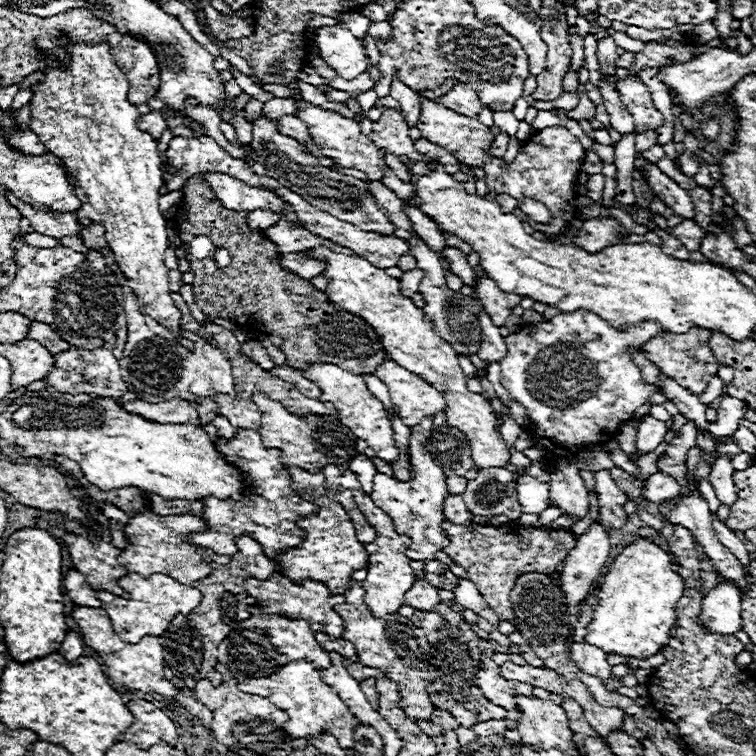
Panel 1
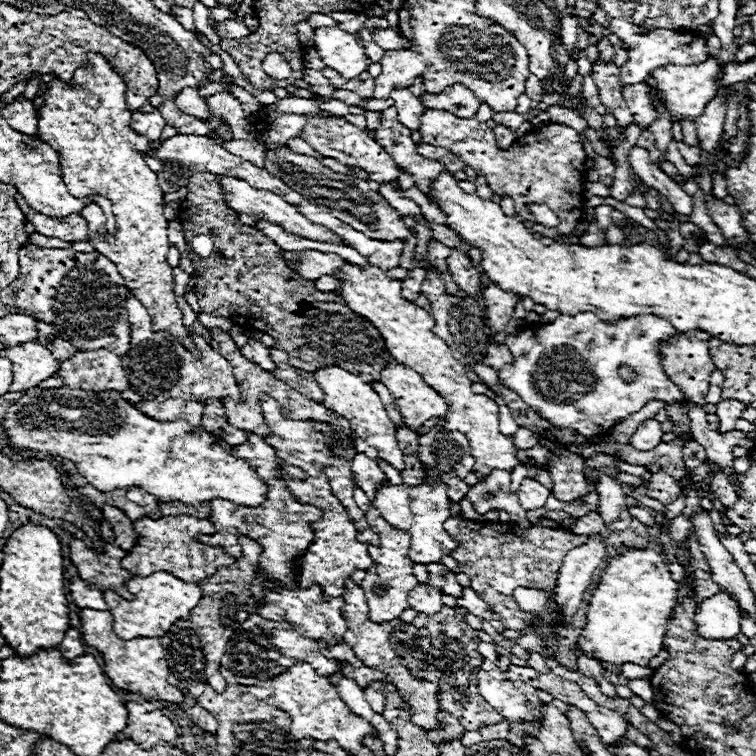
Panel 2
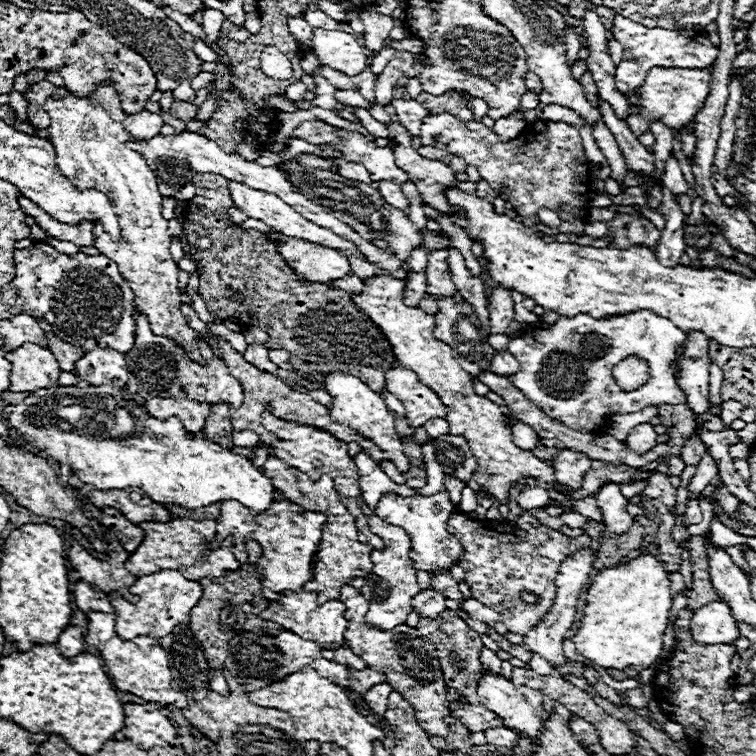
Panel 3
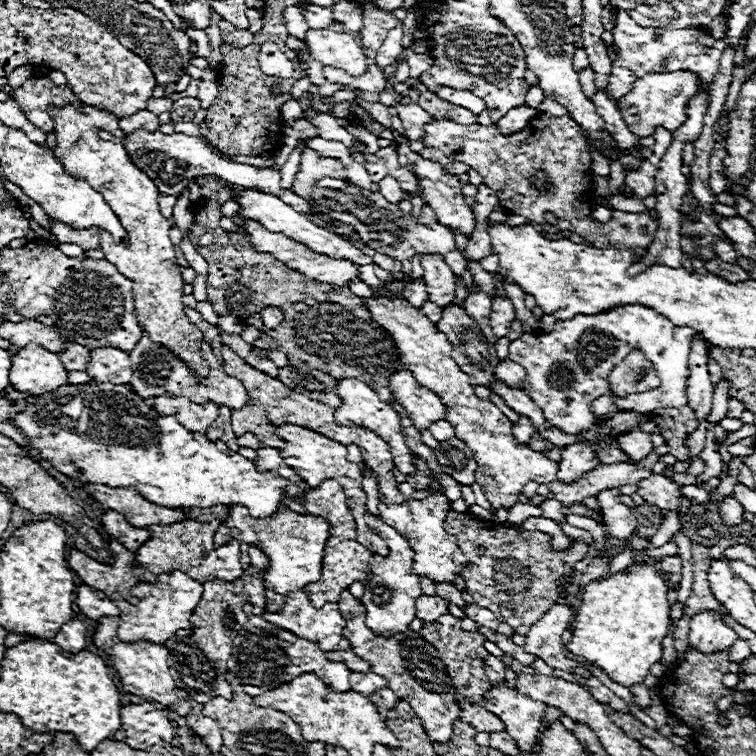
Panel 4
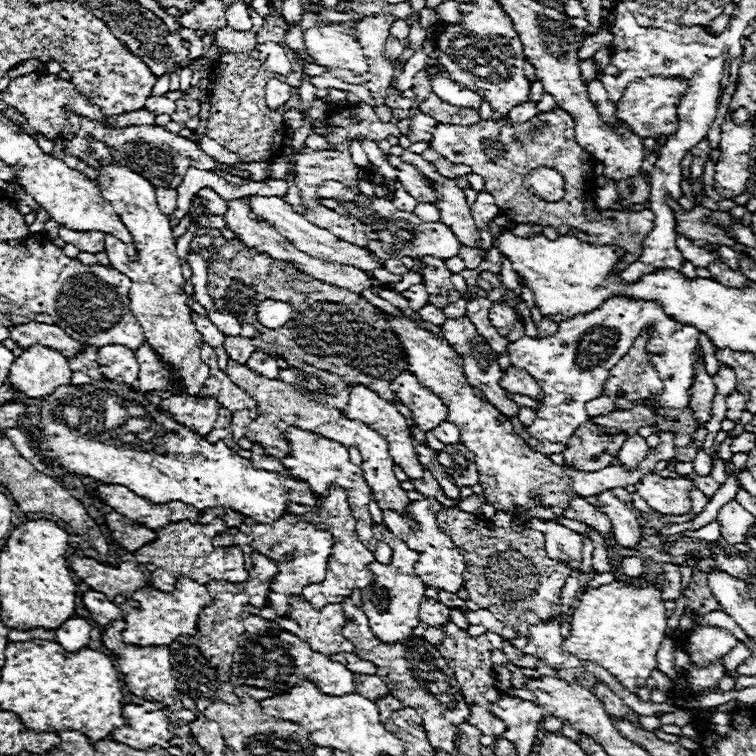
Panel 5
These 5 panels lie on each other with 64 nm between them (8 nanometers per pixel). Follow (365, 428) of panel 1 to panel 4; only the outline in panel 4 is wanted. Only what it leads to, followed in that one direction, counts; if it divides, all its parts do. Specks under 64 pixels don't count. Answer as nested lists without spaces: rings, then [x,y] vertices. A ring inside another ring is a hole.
[[[338,378],[338,384],[336,384],[336,396],[340,396],[342,400],[342,406],[336,408],[336,422],[338,424],[360,424],[362,428],[368,428],[376,434],[382,436],[382,440],[388,442],[390,446],[390,452],[392,452],[392,462],[396,464],[396,468],[402,472],[402,474],[412,474],[416,468],[412,464],[412,456],[410,456],[410,448],[406,446],[404,442],[404,436],[402,436],[402,430],[400,430],[400,418],[398,414],[394,412],[394,408],[386,402],[382,402],[378,398],[378,394],[364,382],[356,380],[356,378]]]

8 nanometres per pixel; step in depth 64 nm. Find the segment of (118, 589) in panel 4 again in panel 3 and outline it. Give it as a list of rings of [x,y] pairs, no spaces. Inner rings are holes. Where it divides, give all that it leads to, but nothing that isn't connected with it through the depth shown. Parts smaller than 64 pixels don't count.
[[[74,542],[68,552],[70,564],[80,572],[80,578],[84,582],[98,586],[106,594],[118,592],[124,598],[130,596],[128,588],[130,588],[132,580],[136,580],[136,576],[132,576],[124,568],[124,562],[129,557],[130,553],[125,550],[119,553],[119,557],[115,553],[111,553],[106,561],[102,561],[94,558],[92,554],[88,554],[78,542]]]

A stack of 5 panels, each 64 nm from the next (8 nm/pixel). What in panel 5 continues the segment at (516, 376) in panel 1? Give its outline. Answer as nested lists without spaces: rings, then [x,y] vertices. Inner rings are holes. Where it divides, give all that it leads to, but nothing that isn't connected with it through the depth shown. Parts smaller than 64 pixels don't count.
[[[610,298],[594,312],[578,314],[572,320],[560,322],[558,332],[548,338],[522,336],[520,340],[508,344],[510,362],[518,368],[524,368],[544,392],[544,398],[538,402],[542,418],[536,418],[528,428],[530,436],[536,440],[566,444],[574,430],[590,420],[584,408],[586,402],[598,398],[604,392],[608,372],[620,362],[622,356],[628,354],[634,340],[646,328],[652,328],[646,344],[648,358],[664,382],[664,390],[660,396],[656,396],[654,402],[662,408],[686,408],[690,398],[688,388],[692,386],[694,376],[694,350],[698,346],[700,330],[674,322],[656,302]]]

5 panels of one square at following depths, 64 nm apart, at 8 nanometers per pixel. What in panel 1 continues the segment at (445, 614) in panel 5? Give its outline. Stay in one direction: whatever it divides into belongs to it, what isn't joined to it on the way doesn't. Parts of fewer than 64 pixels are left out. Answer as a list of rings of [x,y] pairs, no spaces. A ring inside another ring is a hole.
[[[416,578],[416,584],[412,584],[412,588],[406,592],[404,602],[416,610],[432,610],[436,604],[440,604],[438,588],[424,578]]]

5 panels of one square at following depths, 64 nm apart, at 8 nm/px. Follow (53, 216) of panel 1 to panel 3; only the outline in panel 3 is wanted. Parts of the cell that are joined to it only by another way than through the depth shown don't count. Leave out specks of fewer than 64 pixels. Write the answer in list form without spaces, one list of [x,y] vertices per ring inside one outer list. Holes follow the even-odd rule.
[[[18,196],[18,204],[20,208],[24,208],[24,214],[26,216],[32,216],[36,220],[36,224],[52,238],[58,238],[58,240],[66,240],[66,242],[72,242],[76,246],[90,246],[94,242],[92,238],[92,228],[94,224],[92,222],[80,222],[80,224],[60,224],[56,222],[54,218],[50,218],[46,212],[38,210],[36,204],[32,204],[28,198],[24,196]]]

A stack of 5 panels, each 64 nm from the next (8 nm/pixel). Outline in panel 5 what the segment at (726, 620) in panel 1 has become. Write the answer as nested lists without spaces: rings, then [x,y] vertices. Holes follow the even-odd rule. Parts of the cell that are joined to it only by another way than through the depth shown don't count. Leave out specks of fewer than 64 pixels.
[[[694,622],[692,632],[686,640],[686,652],[690,654],[690,660],[696,666],[704,666],[716,658],[726,656],[736,644],[738,644],[738,640],[730,632],[726,632],[718,626]]]

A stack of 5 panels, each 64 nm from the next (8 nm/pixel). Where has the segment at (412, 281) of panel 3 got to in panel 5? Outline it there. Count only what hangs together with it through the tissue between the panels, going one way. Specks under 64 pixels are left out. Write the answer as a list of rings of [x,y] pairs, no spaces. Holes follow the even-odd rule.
[[[424,284],[410,286],[406,292],[402,292],[402,296],[408,300],[408,306],[414,312],[418,312],[420,308],[424,308],[428,304],[428,292],[426,292],[426,286]]]

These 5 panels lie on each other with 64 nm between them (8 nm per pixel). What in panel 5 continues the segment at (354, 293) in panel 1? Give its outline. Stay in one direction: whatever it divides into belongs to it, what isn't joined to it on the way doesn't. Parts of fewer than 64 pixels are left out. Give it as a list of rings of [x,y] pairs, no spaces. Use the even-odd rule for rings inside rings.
[[[388,316],[388,322],[392,324],[392,330],[396,330],[396,334],[400,336],[400,344],[404,344],[404,354],[406,354],[406,360],[408,360],[408,370],[416,378],[420,378],[426,388],[432,388],[432,392],[436,392],[444,400],[444,404],[448,404],[448,420],[452,420],[452,424],[456,424],[460,428],[460,442],[468,450],[472,450],[476,454],[476,466],[478,466],[478,472],[480,472],[478,484],[484,488],[484,494],[486,494],[488,502],[496,510],[514,514],[514,508],[524,508],[524,510],[528,510],[528,514],[524,516],[526,520],[530,520],[530,518],[554,520],[556,516],[562,516],[562,510],[570,508],[570,500],[574,496],[586,496],[586,498],[588,496],[598,496],[604,490],[626,488],[626,486],[636,484],[640,480],[638,468],[626,470],[620,464],[610,464],[610,466],[606,466],[602,470],[584,474],[584,472],[576,472],[576,470],[564,470],[562,466],[558,466],[552,460],[548,460],[548,456],[544,456],[540,452],[534,452],[514,432],[514,426],[510,424],[510,420],[496,406],[492,406],[488,400],[482,400],[482,398],[474,396],[474,388],[468,384],[468,378],[462,372],[462,366],[456,364],[456,352],[454,352],[454,348],[444,338],[432,334],[424,326],[418,326],[408,316]]]

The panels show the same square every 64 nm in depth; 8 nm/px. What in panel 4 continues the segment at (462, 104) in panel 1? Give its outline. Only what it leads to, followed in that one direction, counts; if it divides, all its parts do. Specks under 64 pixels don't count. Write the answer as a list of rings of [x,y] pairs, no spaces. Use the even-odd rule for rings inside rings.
[[[418,82],[418,92],[420,92],[420,100],[418,100],[420,108],[424,108],[432,118],[450,118],[450,120],[456,120],[458,124],[476,124],[478,122],[478,116],[472,114],[468,108],[442,100],[440,96],[426,90],[426,86],[420,82]]]

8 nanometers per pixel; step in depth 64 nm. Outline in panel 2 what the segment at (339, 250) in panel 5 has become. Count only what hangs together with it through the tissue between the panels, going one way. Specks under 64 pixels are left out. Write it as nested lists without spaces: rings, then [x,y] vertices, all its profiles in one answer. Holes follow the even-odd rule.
[[[218,176],[218,182],[222,186],[222,194],[224,194],[224,200],[226,204],[240,212],[240,214],[256,214],[272,224],[282,224],[286,232],[290,234],[296,234],[296,236],[304,236],[304,238],[312,238],[312,240],[322,240],[322,242],[334,242],[334,244],[344,244],[334,232],[330,232],[328,228],[322,228],[318,224],[312,224],[308,222],[292,204],[288,204],[286,200],[282,200],[280,196],[276,196],[274,192],[268,192],[268,190],[256,190],[252,186],[248,186],[244,180],[238,180],[238,178],[228,178],[228,176]]]

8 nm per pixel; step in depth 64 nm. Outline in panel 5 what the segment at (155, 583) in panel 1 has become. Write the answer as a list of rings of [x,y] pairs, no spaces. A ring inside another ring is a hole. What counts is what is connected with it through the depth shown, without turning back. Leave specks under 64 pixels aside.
[[[178,576],[176,588],[172,592],[162,592],[156,588],[140,588],[132,594],[140,606],[134,608],[130,604],[118,604],[124,612],[126,630],[122,632],[122,640],[126,644],[138,646],[168,646],[178,634],[196,634],[196,620],[200,610],[210,604],[210,596],[204,584],[198,584],[186,576]]]

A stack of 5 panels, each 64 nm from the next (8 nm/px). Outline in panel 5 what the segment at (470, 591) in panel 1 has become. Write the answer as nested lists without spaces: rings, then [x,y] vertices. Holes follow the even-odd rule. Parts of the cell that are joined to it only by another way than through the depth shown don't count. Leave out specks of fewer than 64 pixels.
[[[480,608],[480,610],[466,610],[466,618],[468,618],[470,624],[480,624],[480,626],[484,626],[486,630],[502,636],[504,640],[514,640],[514,638],[518,636],[512,628],[508,628],[506,624],[502,624],[500,620],[496,620],[496,618],[494,618],[488,610],[484,610],[484,608]]]

